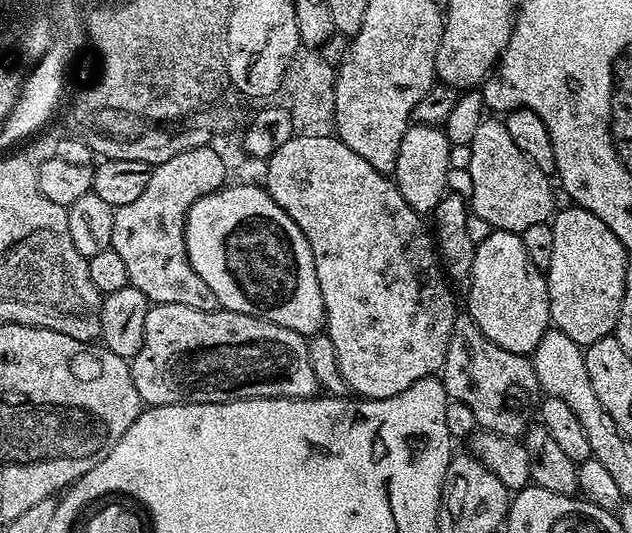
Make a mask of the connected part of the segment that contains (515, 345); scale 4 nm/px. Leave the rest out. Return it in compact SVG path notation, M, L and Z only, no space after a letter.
M494 230L486 242L475 245L472 278L466 285L466 292L467 315L494 346L510 350L510 354L528 356L548 333L548 281L541 268L530 262L530 254L526 254L519 232Z

